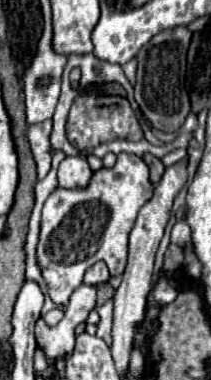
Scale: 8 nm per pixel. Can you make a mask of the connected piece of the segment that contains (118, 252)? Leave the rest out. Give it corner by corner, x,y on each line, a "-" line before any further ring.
132,154
118,156
114,168
94,172
86,188
56,188
44,208
40,222
40,240
36,262
48,286
48,294
56,306
66,306
74,288
82,284
84,272
98,260
108,264
110,276
118,276
128,260
128,234
134,228
138,210
152,198
148,166

